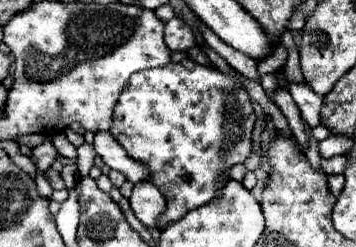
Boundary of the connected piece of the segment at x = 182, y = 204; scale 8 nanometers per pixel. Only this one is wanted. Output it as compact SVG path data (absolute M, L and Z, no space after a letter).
M184 60L170 62L162 68L136 72L116 102L110 132L128 152L128 156L142 160L150 166L150 180L162 190L168 202L166 212L158 222L158 228L164 228L172 220L184 216L184 212L198 208L206 204L210 198L214 198L218 194L218 188L228 180L226 170L232 164L242 164L250 156L254 120L256 116L250 98L240 80L236 80L234 88L234 78L228 80L218 70L210 70L196 62Z

